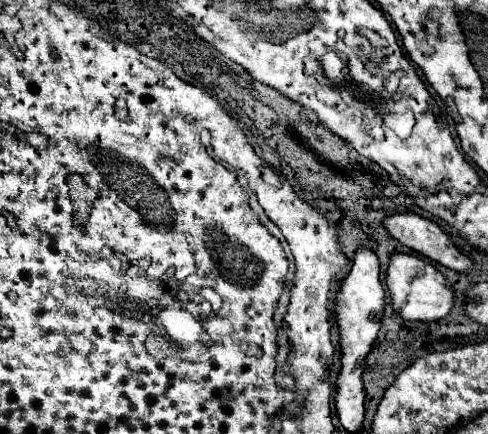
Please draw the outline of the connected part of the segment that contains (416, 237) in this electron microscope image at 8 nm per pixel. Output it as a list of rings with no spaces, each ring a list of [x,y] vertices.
[[[414,213],[388,215],[382,223],[392,239],[428,257],[430,261],[436,261],[460,273],[472,269],[472,259],[464,251],[460,251],[452,243],[450,235],[446,235],[436,223]]]

